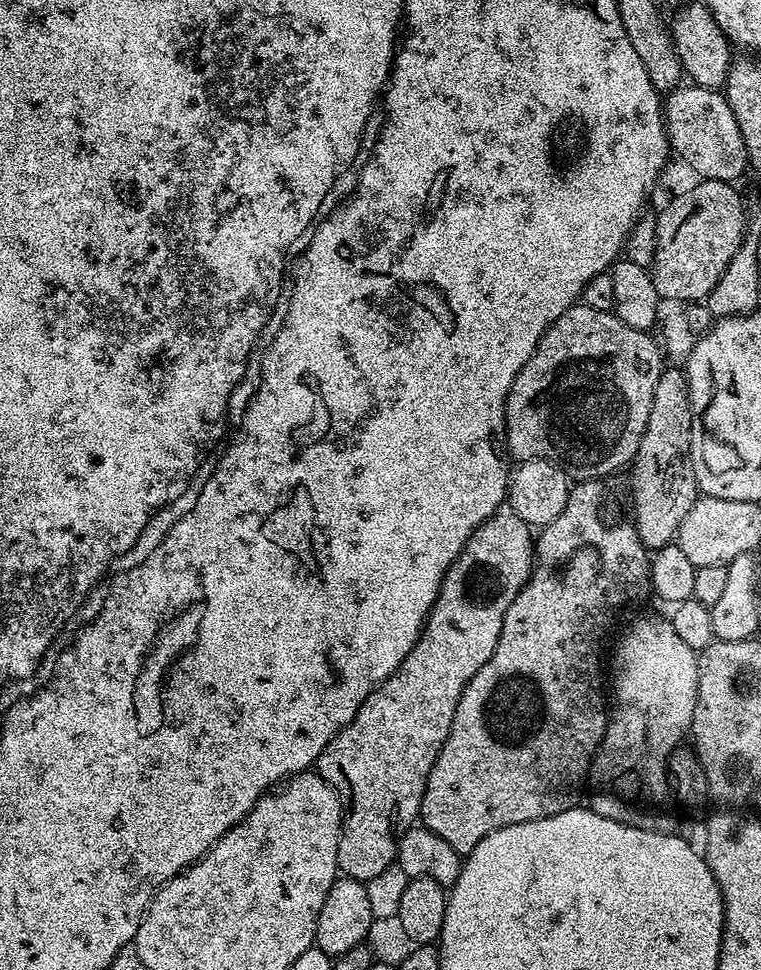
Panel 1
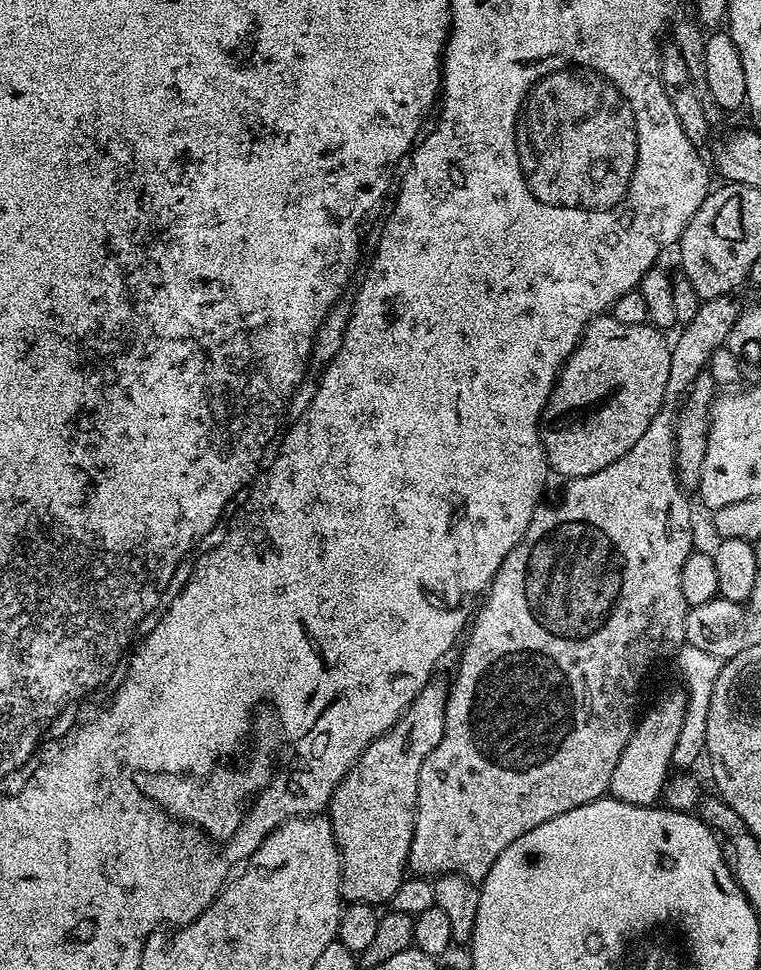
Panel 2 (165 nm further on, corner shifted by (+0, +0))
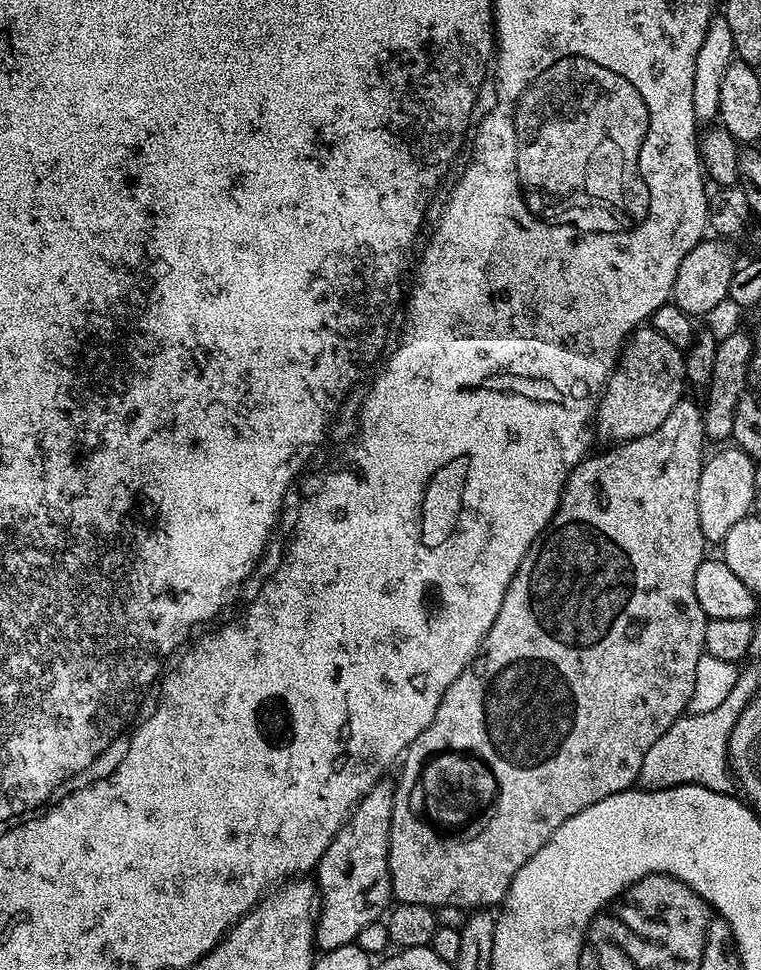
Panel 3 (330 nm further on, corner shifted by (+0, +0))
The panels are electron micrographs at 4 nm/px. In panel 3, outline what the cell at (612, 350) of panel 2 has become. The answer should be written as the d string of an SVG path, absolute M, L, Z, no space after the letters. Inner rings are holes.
M651 326L636 329L624 345L612 377L604 386L594 417L594 432L608 442L623 442L642 438L642 434L650 434L650 430L658 430L666 418L670 418L670 410L685 399L686 366L685 353L670 338L666 338Z

